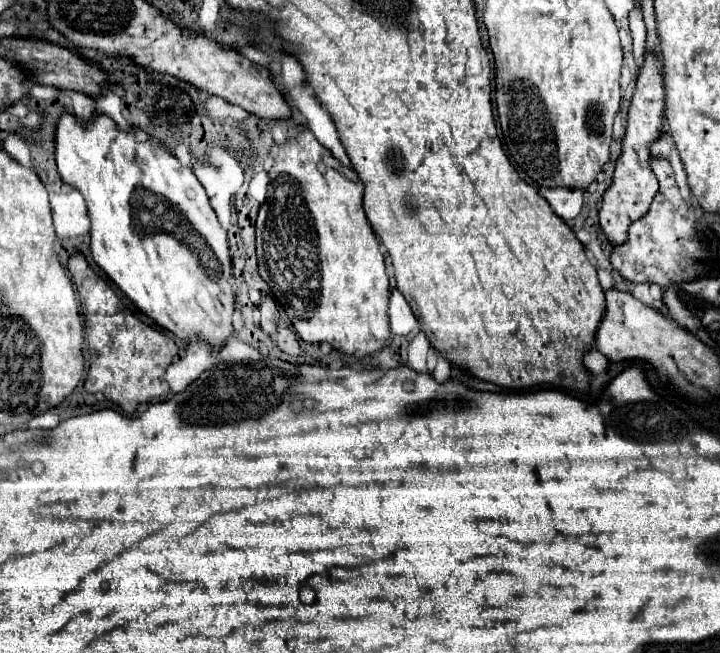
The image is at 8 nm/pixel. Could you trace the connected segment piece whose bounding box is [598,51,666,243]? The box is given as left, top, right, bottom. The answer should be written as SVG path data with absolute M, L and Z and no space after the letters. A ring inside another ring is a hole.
M644 51L644 65L638 71L634 97L628 111L628 127L622 141L622 153L616 161L612 185L606 189L598 213L602 231L610 243L626 241L626 231L630 223L634 223L634 219L640 219L648 211L650 201L658 193L658 179L650 167L652 161L650 147L656 139L662 137L664 107L666 107L666 85L664 85L664 69L662 69L660 53Z

